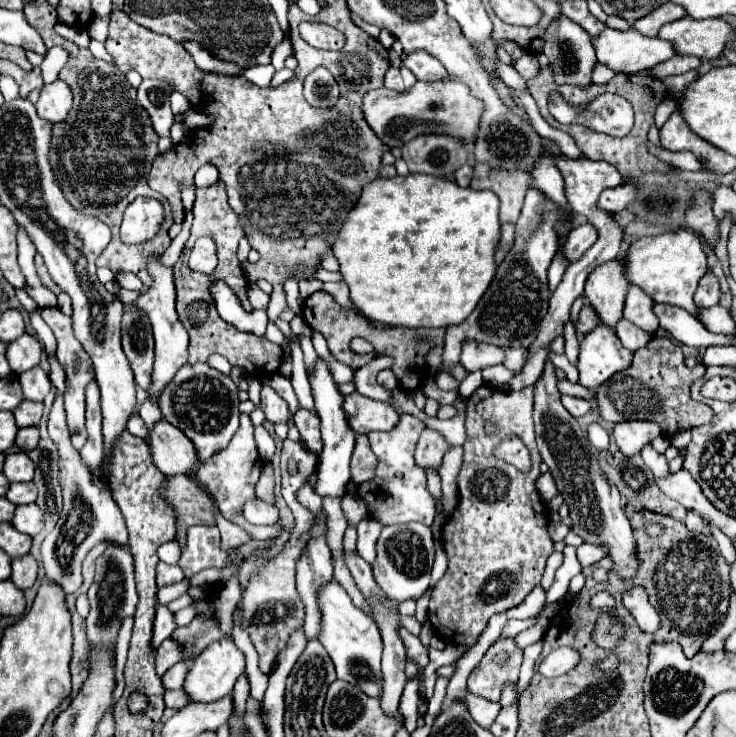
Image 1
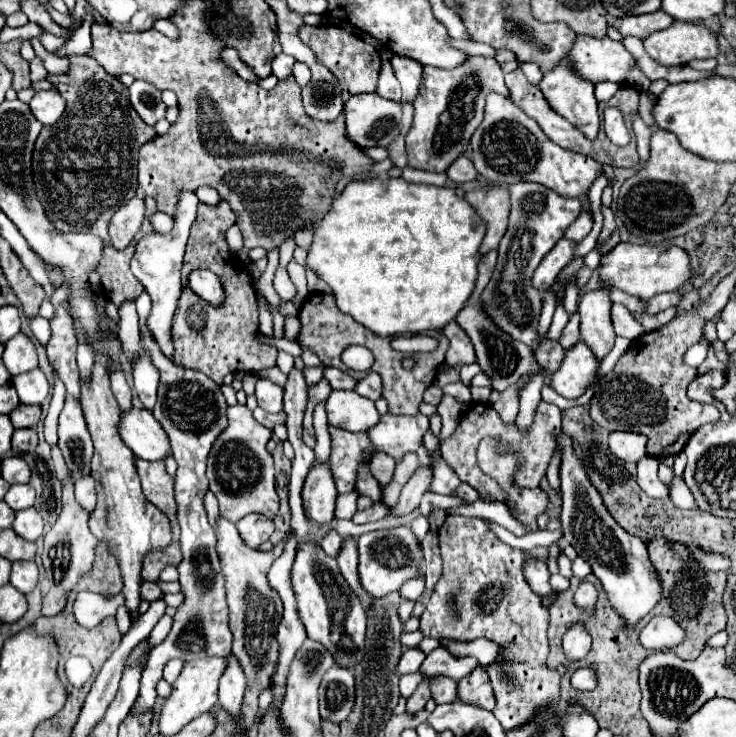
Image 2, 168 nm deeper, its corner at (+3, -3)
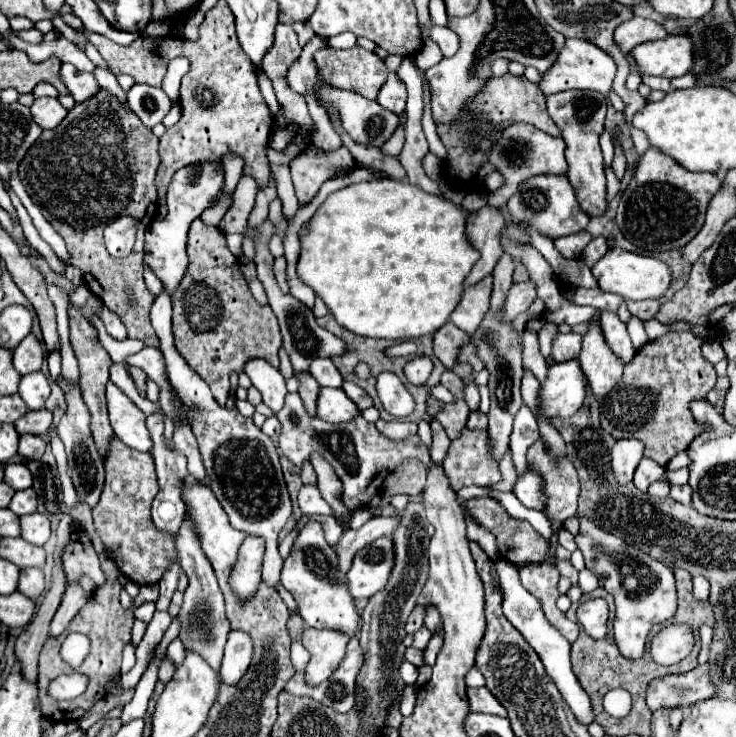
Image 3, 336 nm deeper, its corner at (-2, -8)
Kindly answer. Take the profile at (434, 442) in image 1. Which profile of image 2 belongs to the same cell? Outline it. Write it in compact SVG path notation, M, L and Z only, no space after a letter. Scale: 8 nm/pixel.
M420 467L410 477L410 481L404 485L398 503L388 509L388 515L392 515L392 517L404 517L404 515L412 513L420 505L420 497L428 491L430 483L432 483L432 469L430 467Z

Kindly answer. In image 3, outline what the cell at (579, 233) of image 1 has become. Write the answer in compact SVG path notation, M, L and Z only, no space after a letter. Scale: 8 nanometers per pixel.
M533 280L513 284L505 302L505 318L513 320L519 314L523 314L533 304L535 298L537 298L537 286Z

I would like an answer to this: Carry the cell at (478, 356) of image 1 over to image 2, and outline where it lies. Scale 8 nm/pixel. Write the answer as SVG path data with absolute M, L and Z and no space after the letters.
M452 321L452 325L444 327L442 333L448 337L450 341L450 347L446 351L446 363L452 367L456 363L474 363L476 361L476 353L474 353L474 347L468 339L468 335L460 329L460 325L456 321Z

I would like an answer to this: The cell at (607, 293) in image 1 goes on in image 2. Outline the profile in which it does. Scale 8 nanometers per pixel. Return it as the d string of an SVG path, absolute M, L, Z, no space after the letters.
M606 287L584 293L578 303L578 313L582 319L580 339L590 347L590 351L598 361L602 361L610 353L616 339L610 319L610 307L612 301L608 297Z

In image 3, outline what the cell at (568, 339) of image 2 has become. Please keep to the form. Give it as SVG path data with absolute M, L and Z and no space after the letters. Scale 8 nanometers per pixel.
M577 332L559 334L553 340L553 360L555 362L575 360L575 358L579 358L579 350L581 350L581 334L577 334Z

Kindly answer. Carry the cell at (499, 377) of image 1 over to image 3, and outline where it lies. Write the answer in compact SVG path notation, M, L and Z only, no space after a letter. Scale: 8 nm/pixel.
M467 384L465 388L465 402L471 408L471 411L479 411L480 394L475 384Z

